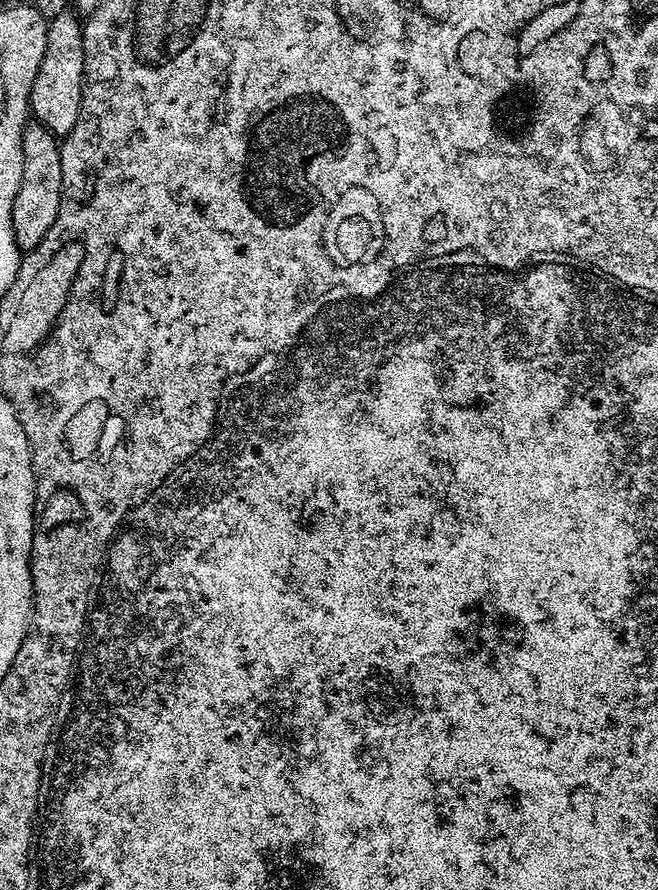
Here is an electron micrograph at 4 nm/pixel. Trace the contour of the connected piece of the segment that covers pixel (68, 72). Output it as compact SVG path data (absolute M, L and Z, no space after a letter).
M67 10L48 20L46 54L34 78L30 94L30 112L37 123L50 129L52 135L63 138L74 130L84 97L84 29L75 11Z

